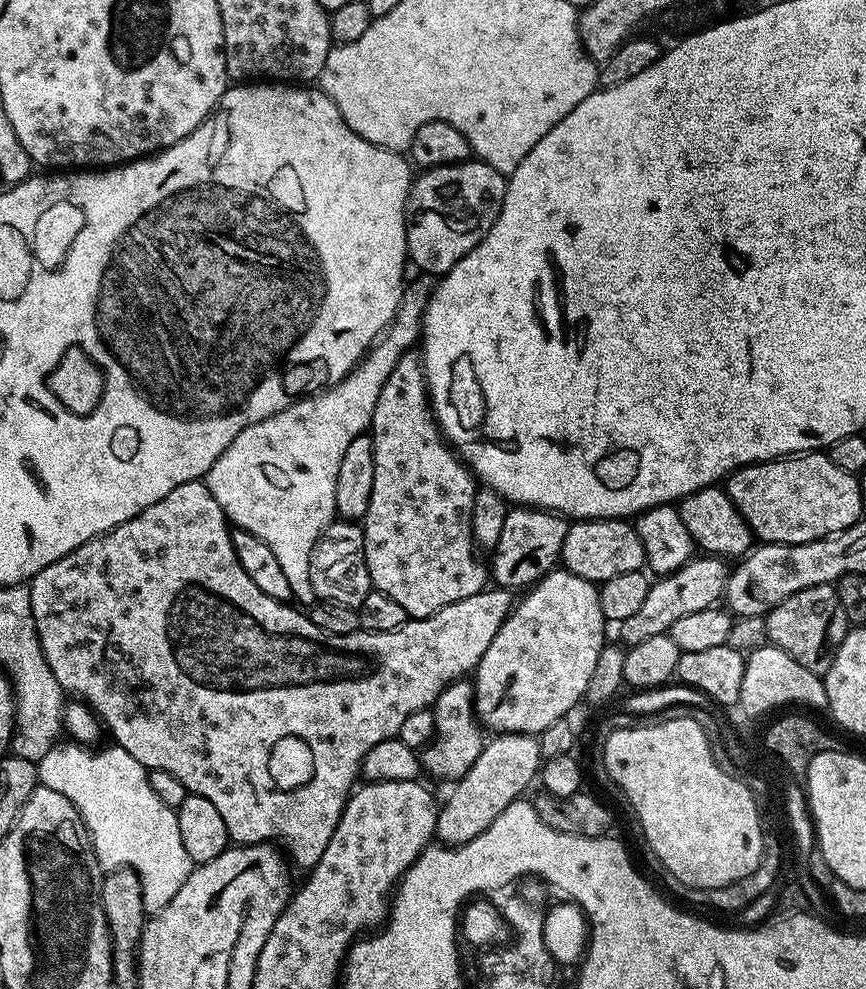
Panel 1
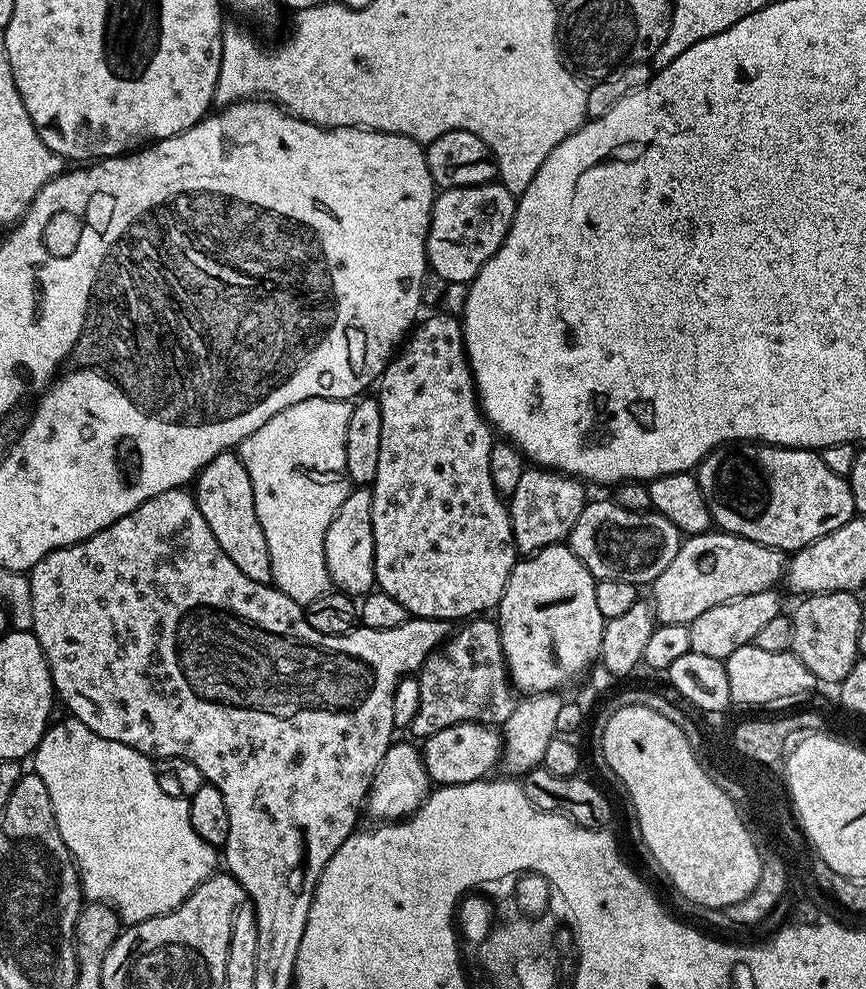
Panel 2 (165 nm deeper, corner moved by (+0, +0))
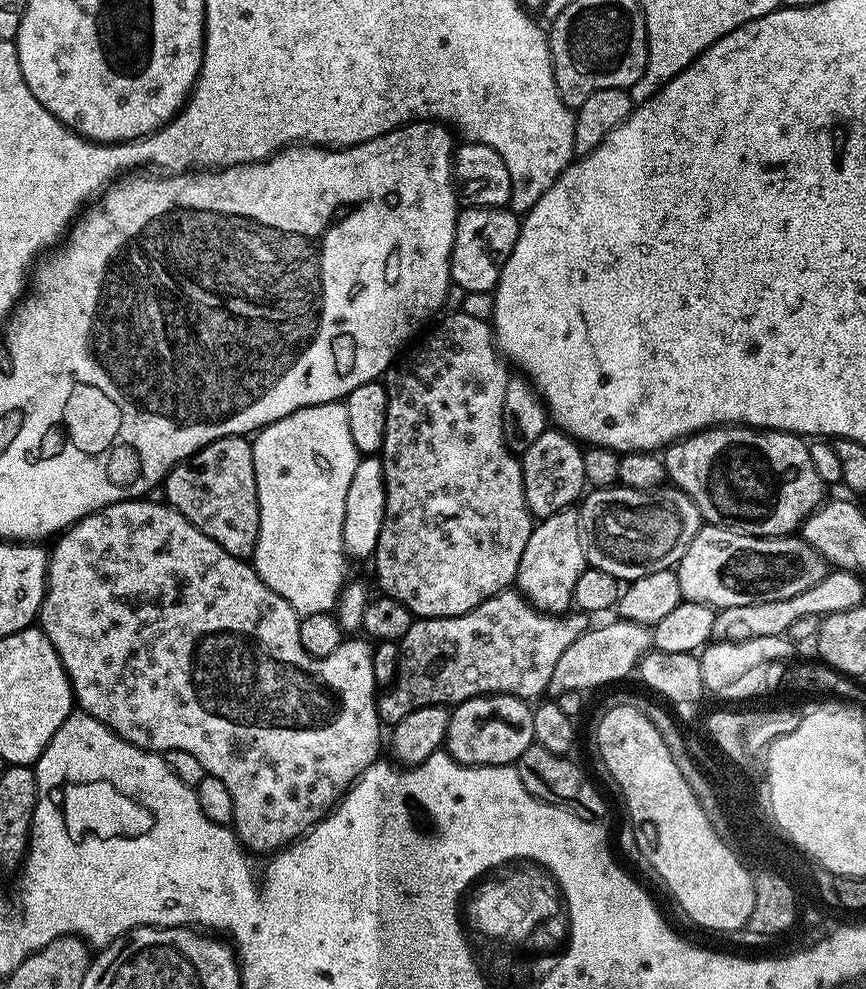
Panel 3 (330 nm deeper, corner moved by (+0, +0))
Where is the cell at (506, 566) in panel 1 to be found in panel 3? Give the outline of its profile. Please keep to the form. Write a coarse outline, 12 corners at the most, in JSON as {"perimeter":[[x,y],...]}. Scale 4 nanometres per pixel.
{"perimeter":[[550,426],[523,452],[526,506],[537,521],[585,495],[577,441]]}

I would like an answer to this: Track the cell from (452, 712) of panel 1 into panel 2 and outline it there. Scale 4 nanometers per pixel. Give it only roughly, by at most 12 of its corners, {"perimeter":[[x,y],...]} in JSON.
{"perimeter":[[461,623],[420,667],[410,732],[502,726],[518,703],[500,625]]}

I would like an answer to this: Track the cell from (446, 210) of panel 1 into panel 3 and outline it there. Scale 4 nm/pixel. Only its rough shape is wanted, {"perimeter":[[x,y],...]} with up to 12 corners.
{"perimeter":[[465,207],[456,218],[452,284],[495,289],[517,213]]}

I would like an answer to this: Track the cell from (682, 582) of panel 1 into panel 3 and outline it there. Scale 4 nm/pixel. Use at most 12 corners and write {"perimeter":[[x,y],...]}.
{"perimeter":[[705,523],[674,571],[719,610],[794,598],[830,565],[799,535]]}

